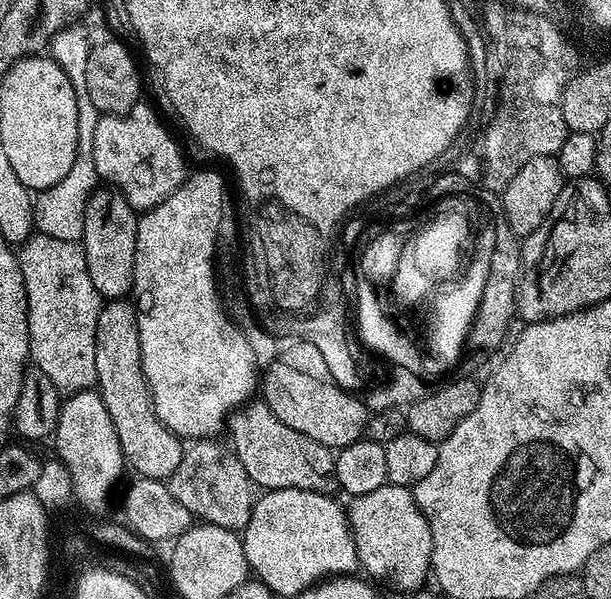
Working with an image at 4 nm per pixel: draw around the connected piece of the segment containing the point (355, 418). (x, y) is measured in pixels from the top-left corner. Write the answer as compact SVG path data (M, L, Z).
M271 364L267 373L264 376L262 373L261 376L261 396L266 400L269 410L273 410L273 414L281 418L285 426L293 426L293 430L332 450L349 446L367 430L369 408L350 394L350 391L344 390L330 379L318 380L291 364Z

